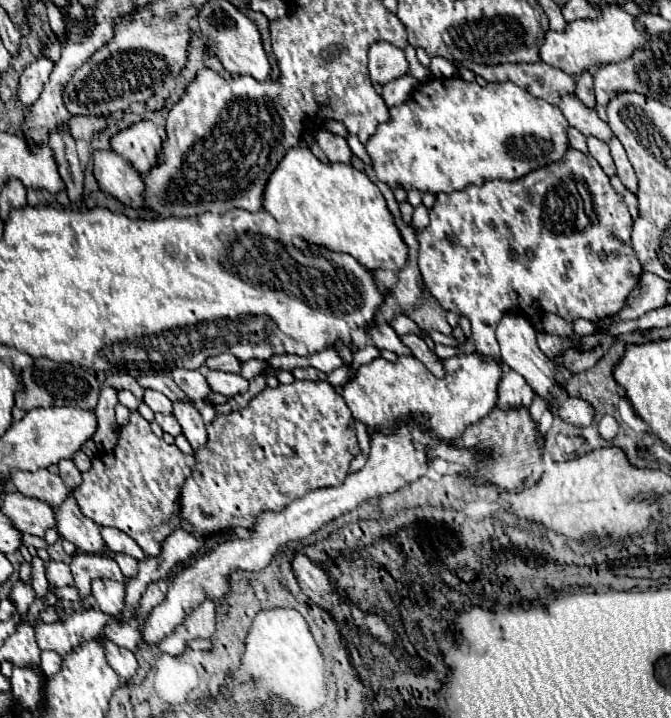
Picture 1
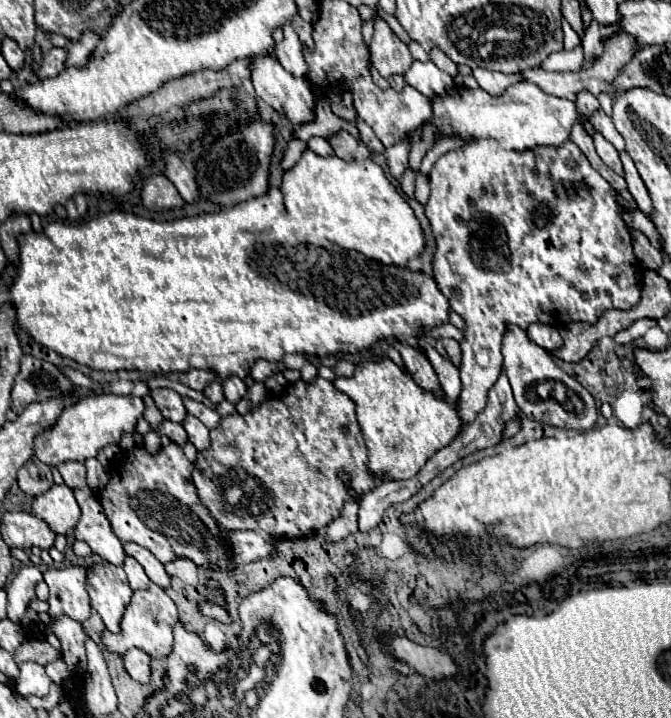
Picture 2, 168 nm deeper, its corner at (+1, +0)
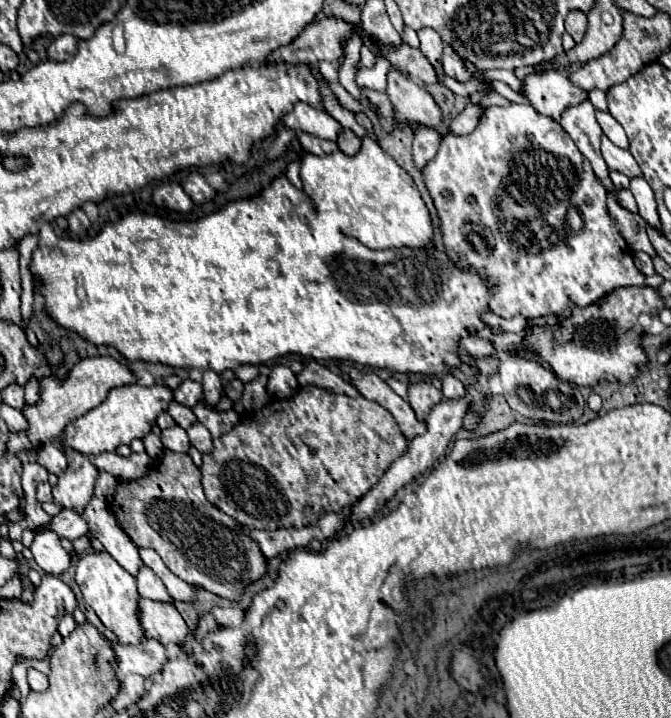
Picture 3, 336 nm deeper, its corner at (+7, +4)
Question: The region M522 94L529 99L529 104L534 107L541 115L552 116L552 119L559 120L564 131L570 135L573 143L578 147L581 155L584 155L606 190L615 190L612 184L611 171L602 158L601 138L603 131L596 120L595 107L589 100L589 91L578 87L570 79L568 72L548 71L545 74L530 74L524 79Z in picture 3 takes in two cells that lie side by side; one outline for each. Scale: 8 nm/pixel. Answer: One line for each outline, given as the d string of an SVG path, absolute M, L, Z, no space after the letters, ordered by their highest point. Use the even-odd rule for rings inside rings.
M568 72L530 74L523 83L522 94L529 99L531 107L541 115L552 116L554 120L559 120L566 108L589 100L589 91L575 85Z
M590 100L568 107L559 119L564 131L570 135L573 143L578 147L581 155L584 155L606 190L615 190L612 184L611 171L602 158L601 138L603 131L596 120L595 107Z

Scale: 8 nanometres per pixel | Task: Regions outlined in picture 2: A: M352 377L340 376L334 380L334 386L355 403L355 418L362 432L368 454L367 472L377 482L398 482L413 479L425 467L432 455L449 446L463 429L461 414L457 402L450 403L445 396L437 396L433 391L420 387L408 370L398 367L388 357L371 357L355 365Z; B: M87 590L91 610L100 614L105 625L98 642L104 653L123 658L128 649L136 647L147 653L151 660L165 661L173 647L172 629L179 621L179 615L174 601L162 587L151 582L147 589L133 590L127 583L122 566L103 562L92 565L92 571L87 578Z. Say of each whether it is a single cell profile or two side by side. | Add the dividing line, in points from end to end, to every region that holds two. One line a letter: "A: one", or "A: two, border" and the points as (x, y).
A: one
B: two, border (133, 590), (129, 603), (122, 612), (118, 629), (113, 631), (105, 628)

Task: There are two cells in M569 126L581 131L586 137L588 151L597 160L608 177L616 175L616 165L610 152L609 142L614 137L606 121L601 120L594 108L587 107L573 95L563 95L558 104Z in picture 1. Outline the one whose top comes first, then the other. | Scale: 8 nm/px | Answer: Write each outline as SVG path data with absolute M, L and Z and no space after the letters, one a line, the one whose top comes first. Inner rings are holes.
M563 95L558 104L569 126L581 131L585 137L597 137L608 143L614 137L606 121L601 120L594 108L587 107L573 95Z
M592 136L586 137L586 143L590 156L597 160L597 163L599 163L604 173L607 174L608 177L616 175L616 165L615 162L613 162L608 143Z

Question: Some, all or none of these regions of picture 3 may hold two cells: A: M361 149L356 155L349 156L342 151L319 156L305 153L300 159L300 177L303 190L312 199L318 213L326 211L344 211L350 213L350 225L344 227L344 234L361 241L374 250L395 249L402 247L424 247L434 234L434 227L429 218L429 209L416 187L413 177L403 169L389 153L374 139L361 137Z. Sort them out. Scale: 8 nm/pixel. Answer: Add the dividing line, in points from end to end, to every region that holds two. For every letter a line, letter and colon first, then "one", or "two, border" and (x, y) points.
A: one

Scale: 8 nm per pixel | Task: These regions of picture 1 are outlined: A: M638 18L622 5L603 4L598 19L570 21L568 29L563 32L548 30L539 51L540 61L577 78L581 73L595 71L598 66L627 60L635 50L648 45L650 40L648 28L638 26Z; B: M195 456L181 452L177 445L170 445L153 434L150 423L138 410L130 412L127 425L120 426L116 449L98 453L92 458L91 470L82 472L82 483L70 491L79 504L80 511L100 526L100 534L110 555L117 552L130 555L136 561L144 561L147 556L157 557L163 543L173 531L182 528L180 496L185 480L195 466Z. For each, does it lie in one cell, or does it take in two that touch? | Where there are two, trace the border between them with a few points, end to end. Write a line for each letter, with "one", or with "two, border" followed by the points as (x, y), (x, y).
A: one
B: two, border (100, 526), (111, 526), (122, 530), (148, 555)

